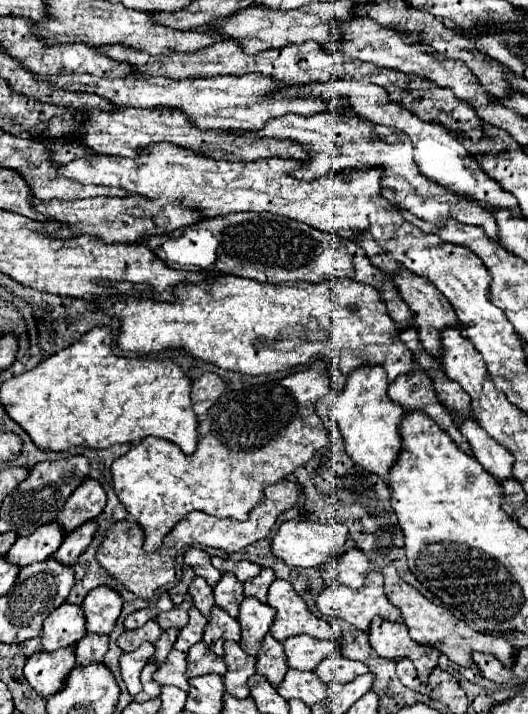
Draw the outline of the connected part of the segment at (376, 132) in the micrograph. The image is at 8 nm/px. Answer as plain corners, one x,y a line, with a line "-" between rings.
288,114
286,118
274,118
274,122
268,122
260,132
244,132
250,136
268,136
268,138
290,138
300,142
314,158
318,156
329,157
332,160
330,172
334,170
352,170
362,168
362,162
368,162
370,166
382,166
384,168
384,180
382,180
382,194
386,194
386,200
394,206
402,206
402,210
412,212
414,216
428,220
436,226
444,226
446,220
458,220
468,222
474,226
480,226
492,242
498,240
498,224
494,220
494,214
488,208
482,208
476,200
470,200
468,196
454,194
446,190
444,186
438,186
432,180
426,180
418,172
418,166
414,164
412,156
412,142
406,134
398,134
398,130
390,126
378,126
364,122
356,116
342,116
342,114
314,114
314,118
298,118
296,114

